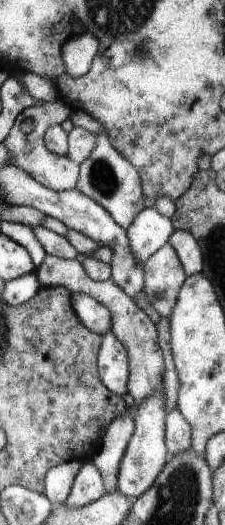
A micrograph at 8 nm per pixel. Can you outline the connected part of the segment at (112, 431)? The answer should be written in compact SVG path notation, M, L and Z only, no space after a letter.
M129 393L121 397L125 404L125 412L115 416L111 424L105 428L101 436L100 447L92 461L100 472L102 484L106 492L116 490L115 478L119 470L119 462L123 456L123 450L127 446L127 440L134 429L133 418L129 414L129 406L134 404L134 400Z

